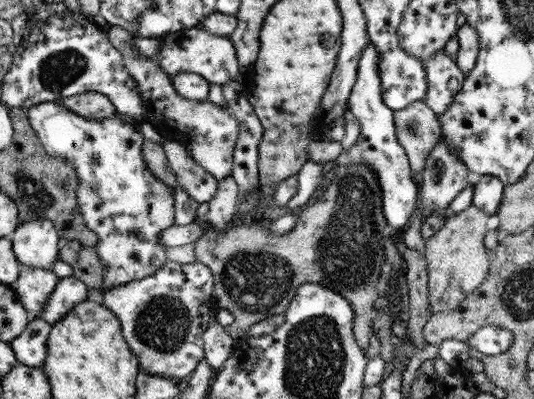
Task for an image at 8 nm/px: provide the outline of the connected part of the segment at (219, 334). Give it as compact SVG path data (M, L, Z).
M216 297L210 299L210 325L204 333L205 361L208 366L217 372L223 369L225 362L229 360L236 342L226 332L226 329L217 321L217 311L221 308Z

